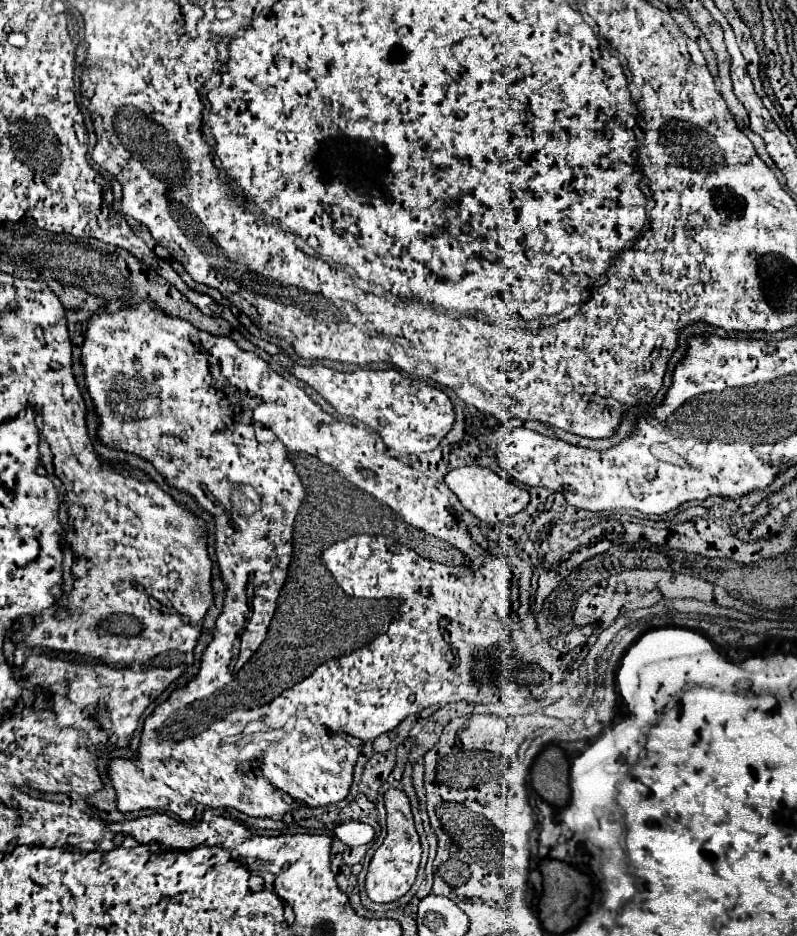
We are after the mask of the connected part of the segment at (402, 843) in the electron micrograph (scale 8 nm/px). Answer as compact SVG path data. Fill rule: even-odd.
M388 789L384 793L384 805L386 805L386 831L388 831L388 835L384 837L382 845L374 851L372 861L368 865L368 875L366 875L366 893L374 903L398 901L412 887L412 883L416 879L418 865L420 865L420 853L422 853L420 839L418 839L418 833L416 833L416 827L412 821L412 813L410 813L410 801L408 801L406 793L402 789Z

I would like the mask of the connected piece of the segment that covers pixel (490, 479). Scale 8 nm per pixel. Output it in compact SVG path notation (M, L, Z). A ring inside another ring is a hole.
M466 465L466 467L452 469L446 475L446 485L454 491L454 495L460 499L460 503L470 513L474 513L478 519L482 519L486 523L506 523L516 513L520 513L530 501L530 495L524 487L516 485L514 481L506 481L500 475L496 475L494 471L490 471L486 467L478 467L478 465Z

